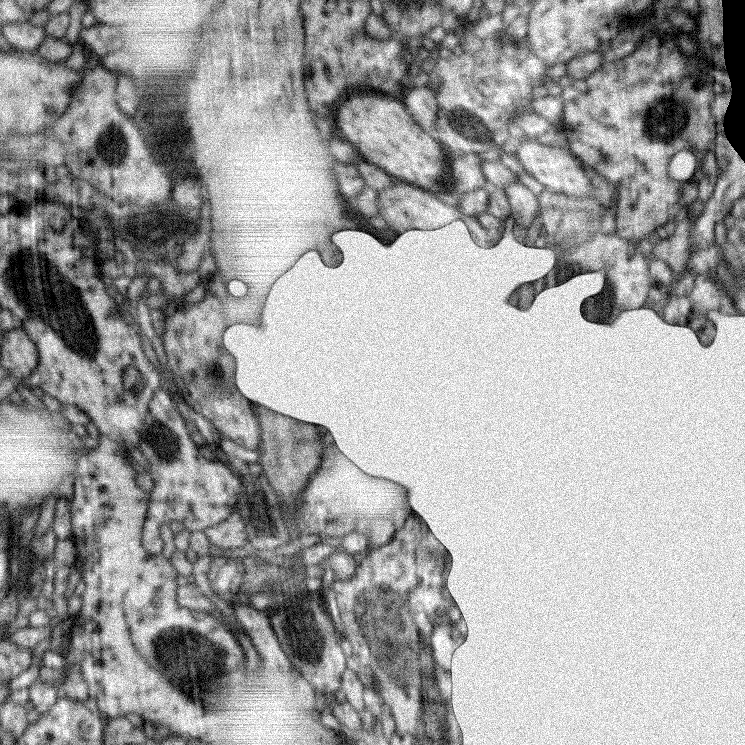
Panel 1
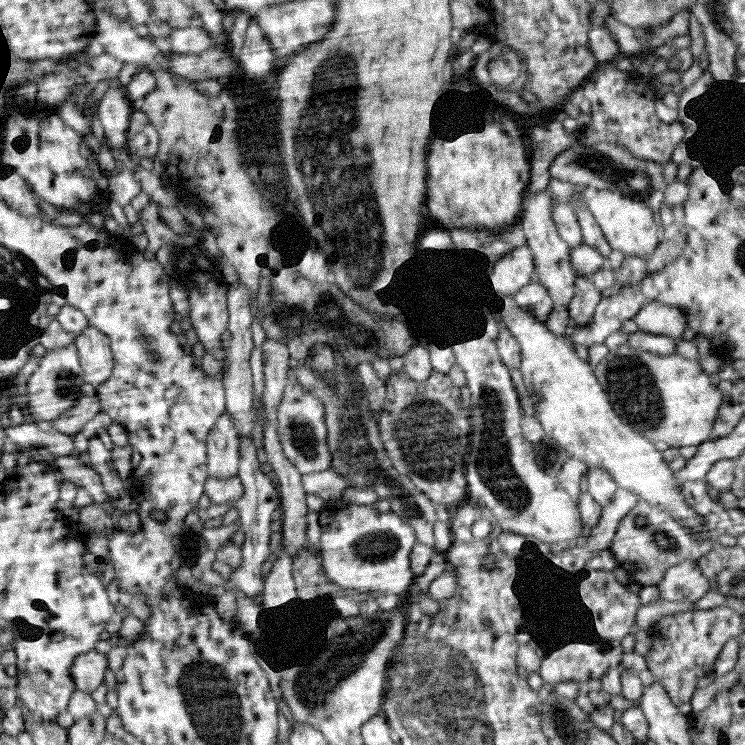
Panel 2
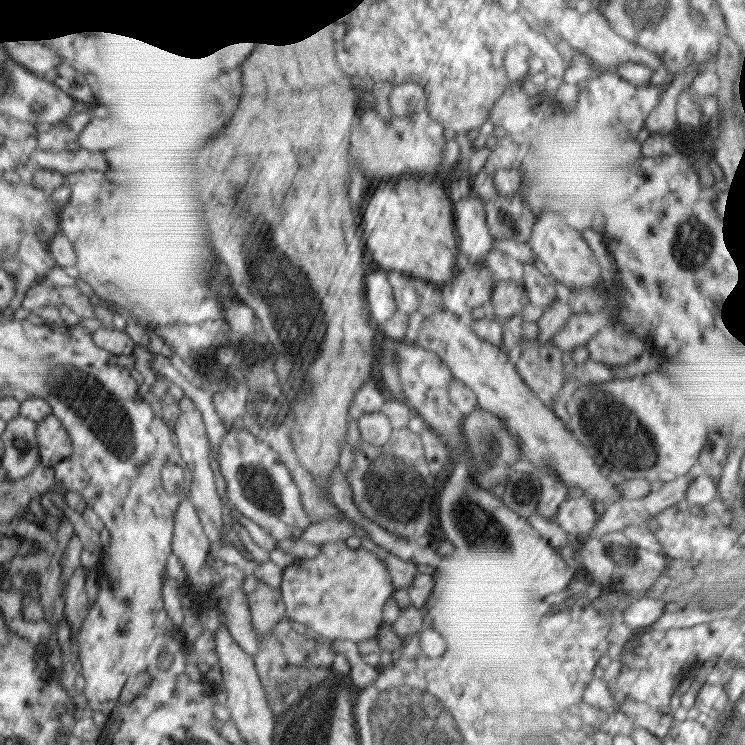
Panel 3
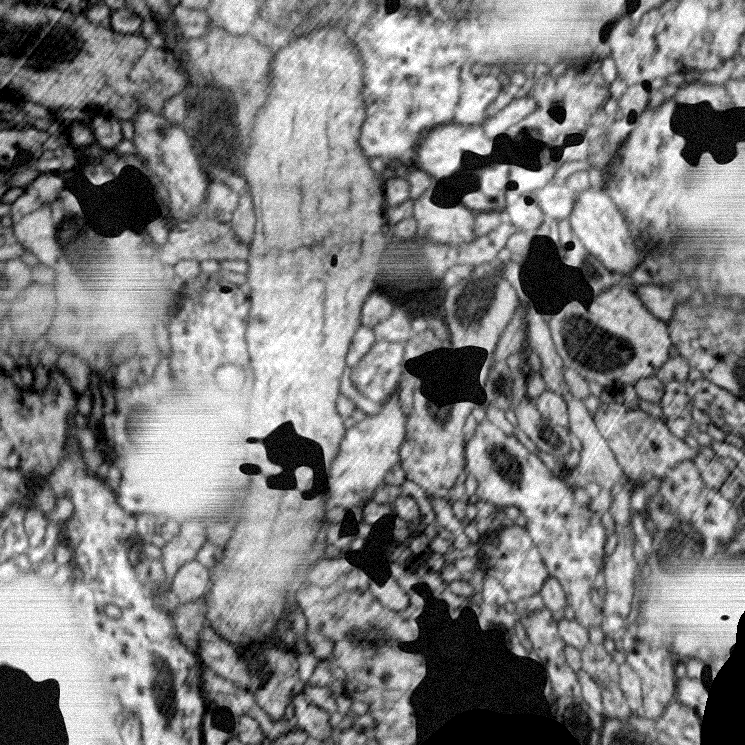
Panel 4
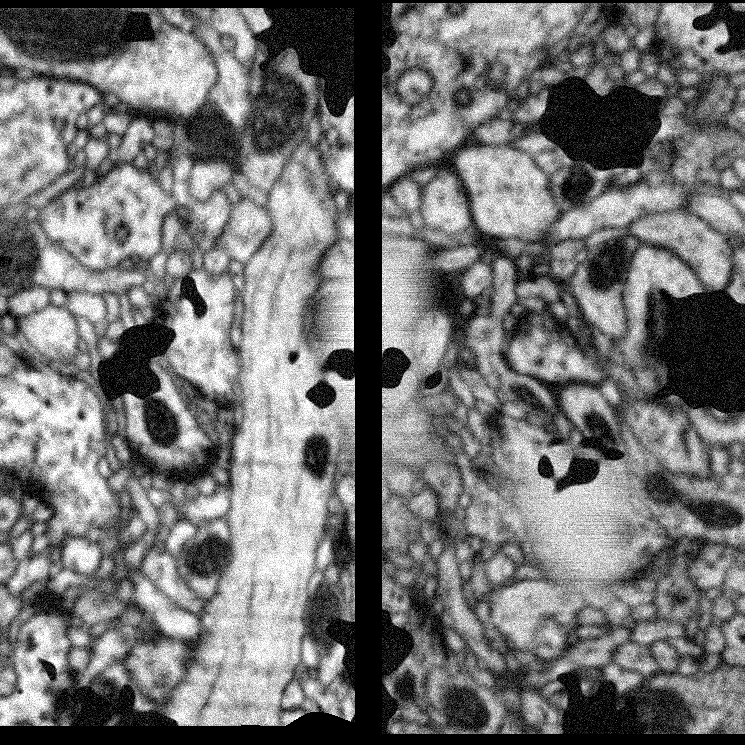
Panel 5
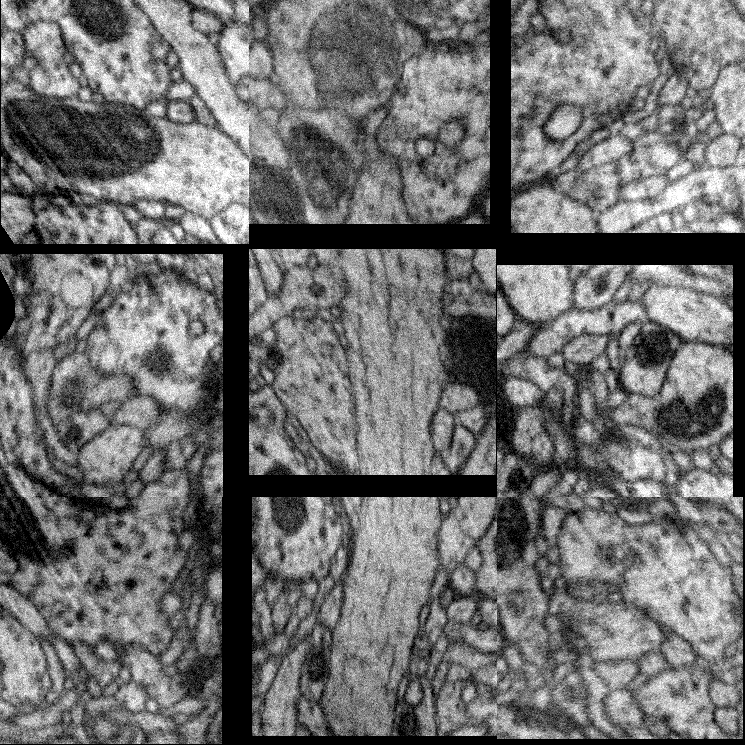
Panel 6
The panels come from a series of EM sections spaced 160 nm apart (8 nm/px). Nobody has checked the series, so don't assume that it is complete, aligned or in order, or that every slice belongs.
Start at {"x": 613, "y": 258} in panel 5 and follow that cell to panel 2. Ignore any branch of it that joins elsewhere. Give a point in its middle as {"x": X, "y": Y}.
{"x": 656, "y": 317}

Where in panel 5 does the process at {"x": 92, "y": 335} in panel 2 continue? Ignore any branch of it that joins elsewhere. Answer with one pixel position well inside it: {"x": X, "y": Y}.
{"x": 54, "y": 334}

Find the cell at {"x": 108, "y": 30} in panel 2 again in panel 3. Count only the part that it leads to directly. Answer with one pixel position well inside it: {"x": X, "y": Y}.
{"x": 66, "y": 163}

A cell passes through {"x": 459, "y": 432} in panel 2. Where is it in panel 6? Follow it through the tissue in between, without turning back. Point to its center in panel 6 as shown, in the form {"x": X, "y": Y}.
{"x": 464, "y": 442}

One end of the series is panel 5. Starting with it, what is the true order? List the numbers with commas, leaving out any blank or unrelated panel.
5, 6, 4, 1, 3, 2

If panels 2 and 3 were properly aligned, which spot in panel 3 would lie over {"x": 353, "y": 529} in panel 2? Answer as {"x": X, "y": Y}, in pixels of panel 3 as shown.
{"x": 319, "y": 581}

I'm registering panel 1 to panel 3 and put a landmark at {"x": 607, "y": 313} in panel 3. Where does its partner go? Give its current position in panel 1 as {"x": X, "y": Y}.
{"x": 571, "y": 194}

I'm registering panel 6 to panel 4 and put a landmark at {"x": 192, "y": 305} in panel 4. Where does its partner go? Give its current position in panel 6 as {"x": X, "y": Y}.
{"x": 296, "y": 354}

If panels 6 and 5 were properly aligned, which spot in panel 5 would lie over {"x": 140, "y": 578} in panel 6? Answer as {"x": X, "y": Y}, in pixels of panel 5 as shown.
{"x": 75, "y": 430}

